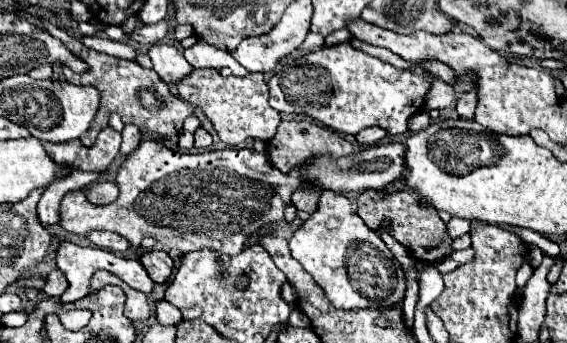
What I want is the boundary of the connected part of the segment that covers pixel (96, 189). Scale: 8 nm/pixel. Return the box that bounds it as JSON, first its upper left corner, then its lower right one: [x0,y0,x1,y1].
[87,181,119,205]

